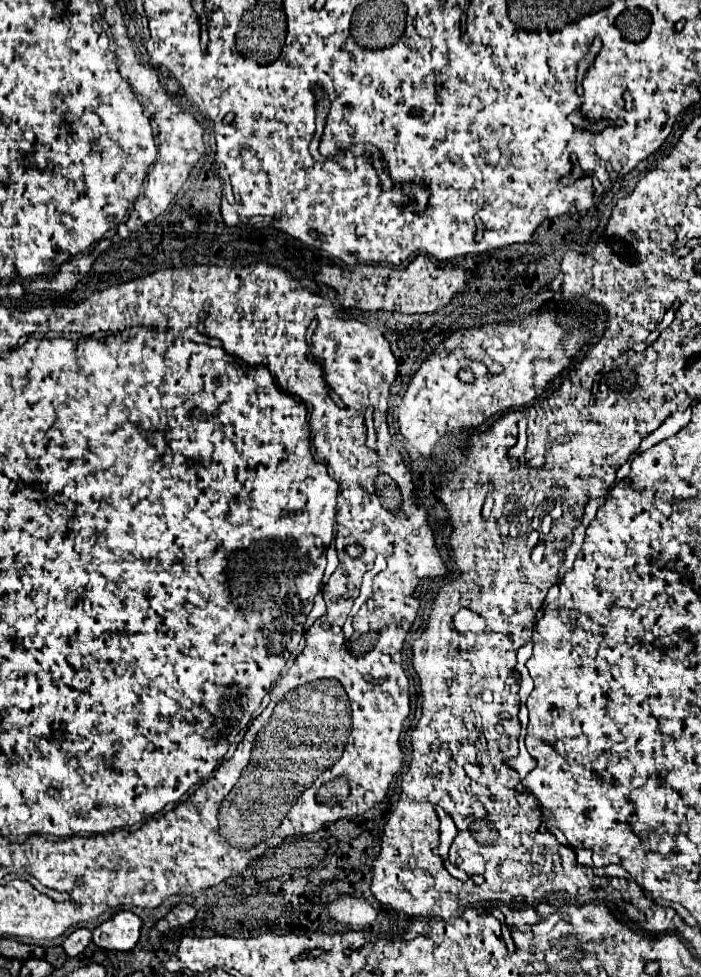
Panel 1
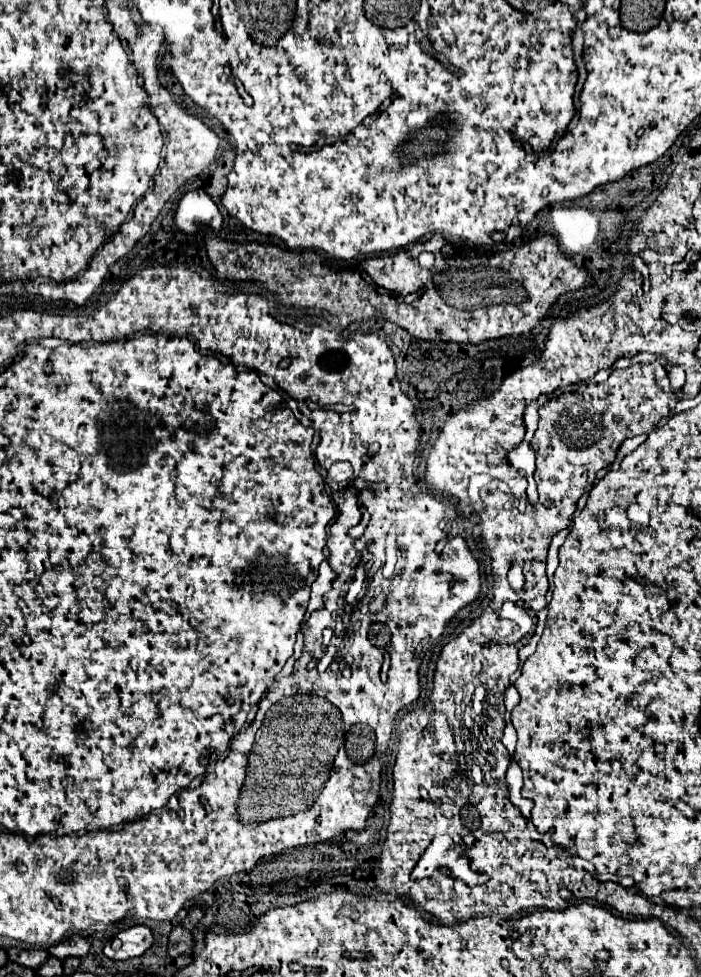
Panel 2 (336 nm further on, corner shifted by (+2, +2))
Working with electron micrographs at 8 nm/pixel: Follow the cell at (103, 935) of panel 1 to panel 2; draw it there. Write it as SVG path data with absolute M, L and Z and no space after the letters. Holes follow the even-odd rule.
M134 925L116 935L118 945L108 941L104 945L104 955L110 959L130 959L142 955L152 945L152 931L146 925Z

